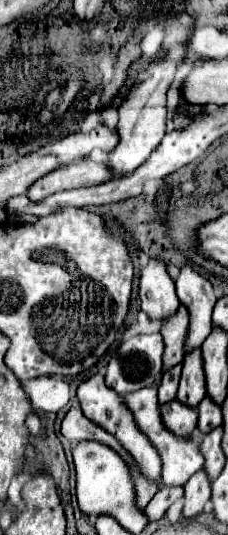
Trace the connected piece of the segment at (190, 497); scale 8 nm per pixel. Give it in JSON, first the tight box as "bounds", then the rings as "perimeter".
{"bounds":[182,470,212,518],"perimeter":[[[198,470],[186,484],[184,484],[184,510],[182,516],[192,518],[198,516],[206,504],[206,500],[210,498],[212,490],[210,490],[210,478],[206,474],[206,470]]]}

